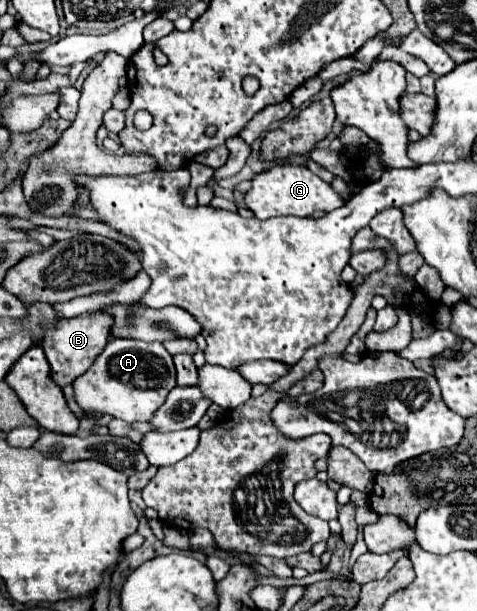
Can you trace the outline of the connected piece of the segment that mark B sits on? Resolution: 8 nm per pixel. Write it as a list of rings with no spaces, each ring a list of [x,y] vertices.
[[[95,312],[95,314],[79,314],[71,320],[63,320],[57,324],[55,330],[45,334],[45,340],[41,348],[45,350],[45,356],[51,364],[51,376],[59,388],[65,388],[73,384],[77,376],[87,372],[87,368],[93,364],[93,360],[103,352],[103,346],[109,338],[109,328],[113,324],[113,318],[107,316],[105,312]]]

